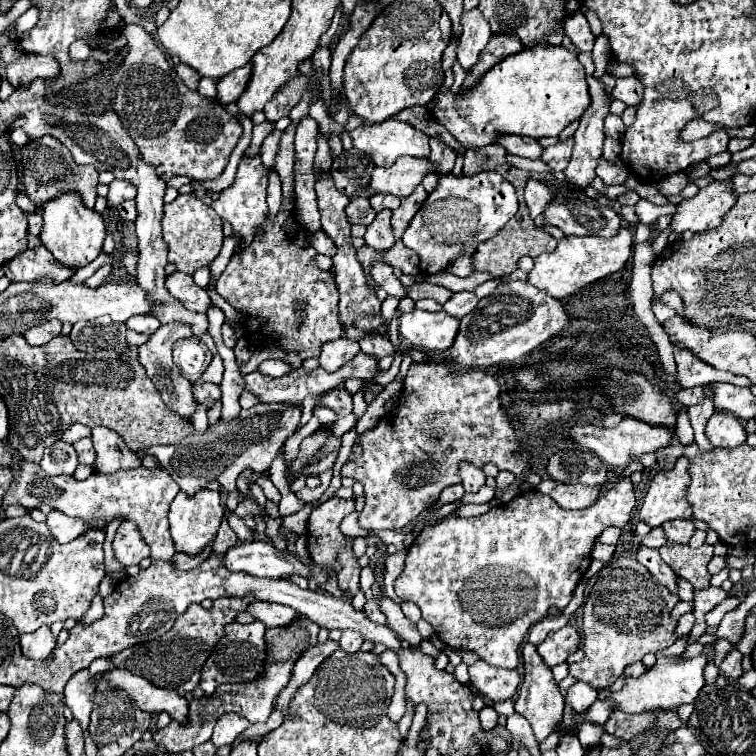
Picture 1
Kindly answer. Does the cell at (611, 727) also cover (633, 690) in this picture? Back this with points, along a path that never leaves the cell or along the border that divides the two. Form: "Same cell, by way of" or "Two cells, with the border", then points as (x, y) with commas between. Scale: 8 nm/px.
Two cells, with the border (605, 726), (605, 724), (608, 722), (612, 709), (620, 708), (623, 712), (633, 714), (643, 713), (644, 711), (657, 708), (662, 708), (663, 710)

